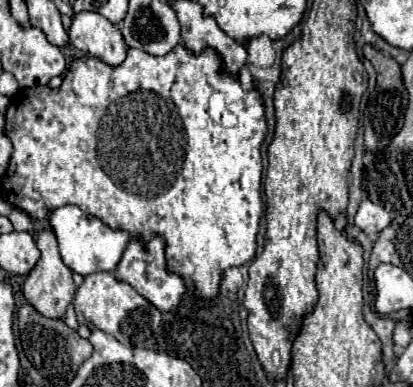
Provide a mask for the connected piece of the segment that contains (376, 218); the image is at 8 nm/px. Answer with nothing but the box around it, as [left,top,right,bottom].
[356,199,392,235]

